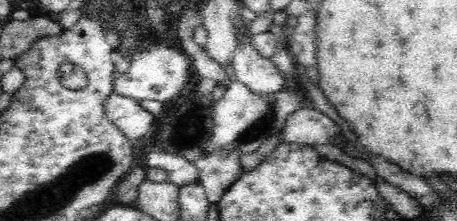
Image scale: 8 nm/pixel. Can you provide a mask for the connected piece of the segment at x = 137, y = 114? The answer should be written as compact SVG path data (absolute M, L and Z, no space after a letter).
M117 93L107 98L104 110L106 116L130 141L143 137L155 121L155 116L140 106L137 100Z

